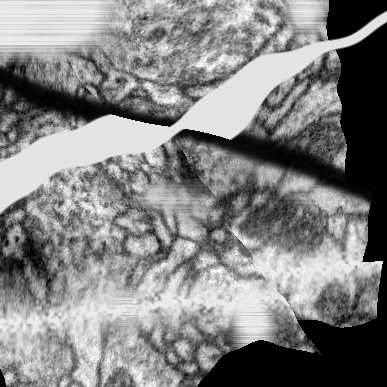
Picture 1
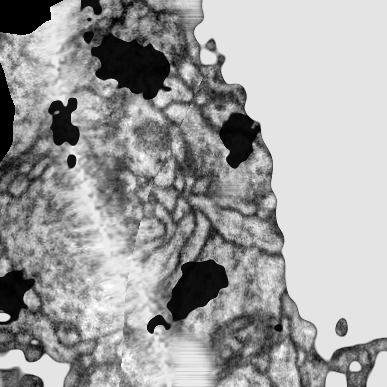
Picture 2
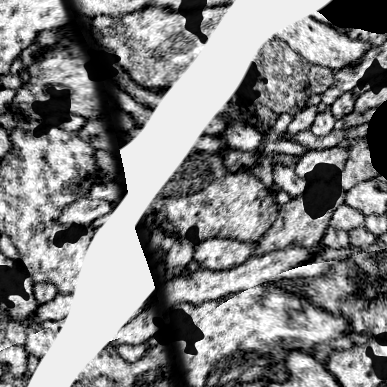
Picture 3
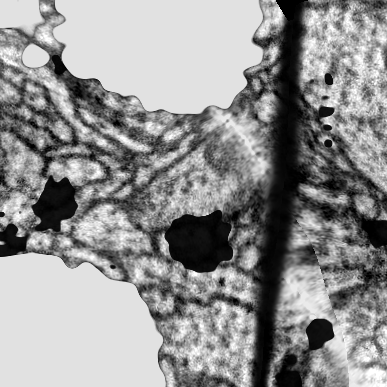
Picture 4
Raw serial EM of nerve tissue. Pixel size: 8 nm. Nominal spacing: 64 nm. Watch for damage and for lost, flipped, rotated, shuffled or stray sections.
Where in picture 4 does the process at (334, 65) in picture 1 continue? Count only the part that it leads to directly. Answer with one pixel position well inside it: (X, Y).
(0, 92)

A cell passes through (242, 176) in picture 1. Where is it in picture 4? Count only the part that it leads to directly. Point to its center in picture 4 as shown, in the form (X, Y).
(220, 171)

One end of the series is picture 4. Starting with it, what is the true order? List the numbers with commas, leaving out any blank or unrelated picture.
4, 3, 2, 1

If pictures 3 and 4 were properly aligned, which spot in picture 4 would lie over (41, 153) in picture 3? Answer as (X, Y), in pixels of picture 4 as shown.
(330, 221)

